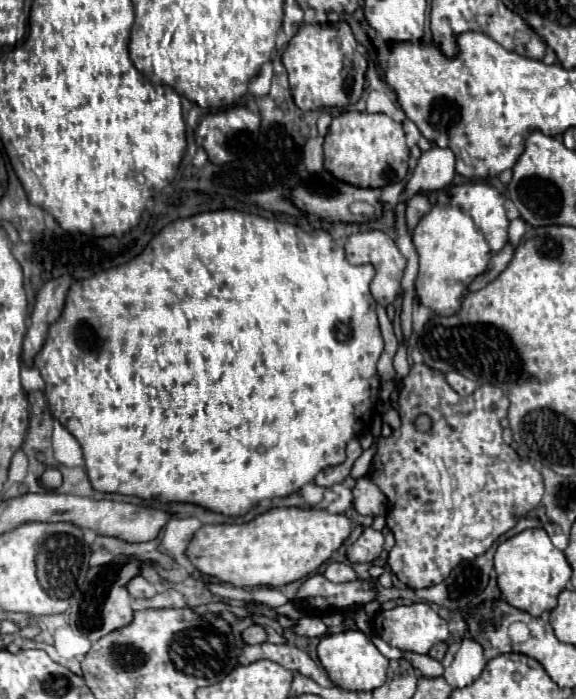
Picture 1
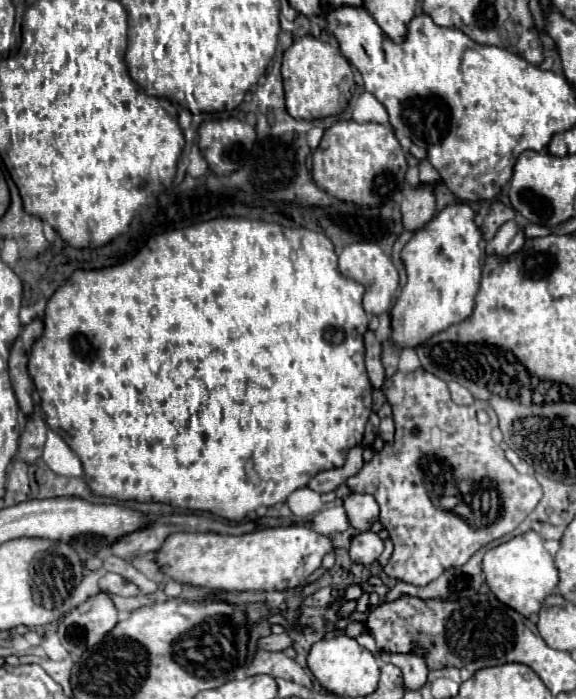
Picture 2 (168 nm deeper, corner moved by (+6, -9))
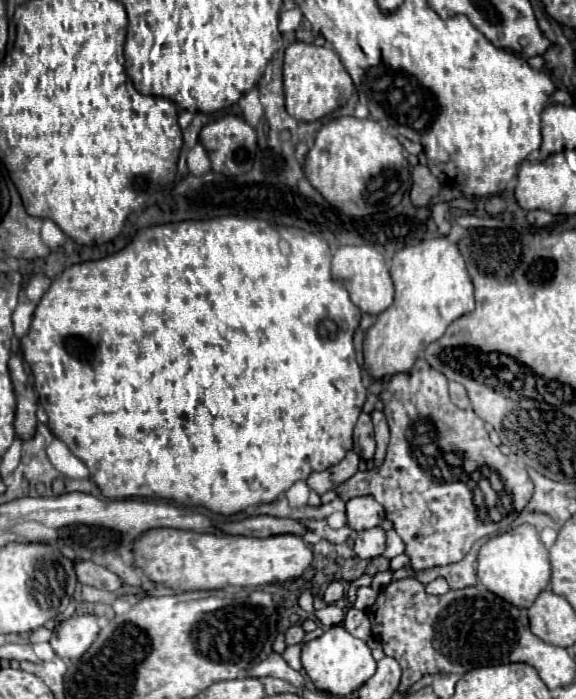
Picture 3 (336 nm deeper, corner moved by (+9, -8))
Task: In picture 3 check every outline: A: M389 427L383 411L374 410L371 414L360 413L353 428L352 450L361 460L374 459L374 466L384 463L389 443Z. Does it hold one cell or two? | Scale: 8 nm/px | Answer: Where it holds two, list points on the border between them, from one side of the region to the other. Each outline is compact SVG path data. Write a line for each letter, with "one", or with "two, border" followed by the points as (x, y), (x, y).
A: two, border (371, 414), (370, 419), (375, 441), (373, 458)

